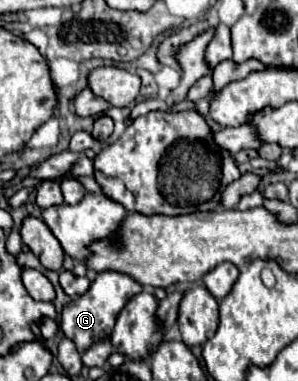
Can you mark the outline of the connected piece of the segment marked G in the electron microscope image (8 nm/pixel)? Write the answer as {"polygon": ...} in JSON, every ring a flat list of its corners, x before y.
{"polygon":[[118,271,98,273,98,277,92,281,90,289,84,295,74,297,74,301,64,307,64,311,62,311,64,335,76,343,80,353,84,353,92,343,102,341,112,335,118,311,140,291,142,291,142,285,126,273,118,273]]}

